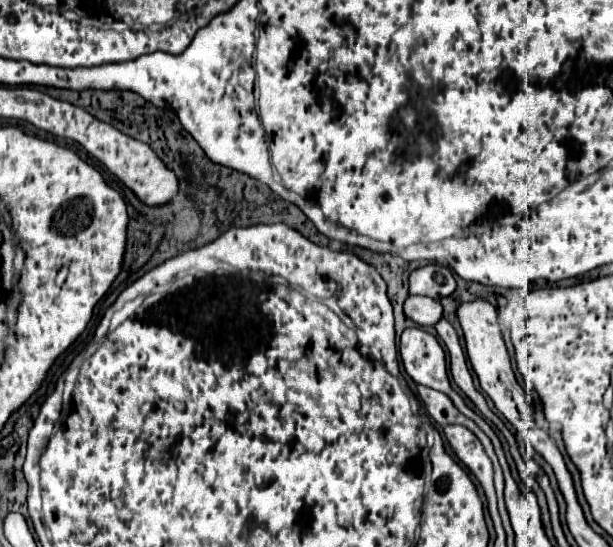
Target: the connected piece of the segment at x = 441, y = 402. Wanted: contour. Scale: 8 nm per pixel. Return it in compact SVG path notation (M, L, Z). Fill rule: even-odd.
M420 385L420 387L418 387L418 397L420 397L420 401L424 403L428 415L430 415L438 425L442 425L442 427L446 427L446 425L464 425L466 429L470 429L470 431L480 439L480 443L484 445L484 451L488 453L488 457L492 459L492 465L494 465L494 487L496 487L496 497L498 497L498 511L500 511L502 521L508 523L508 513L506 513L504 497L502 497L504 479L502 479L502 471L500 471L500 465L498 465L498 459L496 459L496 455L494 455L494 449L492 449L490 439L474 425L474 421L470 421L468 417L464 417L464 415L452 405L452 401L450 401L444 393Z

